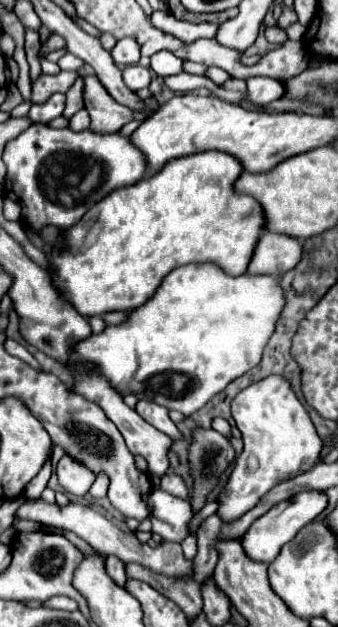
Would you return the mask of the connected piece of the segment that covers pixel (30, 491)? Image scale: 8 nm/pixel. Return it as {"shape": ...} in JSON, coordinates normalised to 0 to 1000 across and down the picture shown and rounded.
{"shape":[[[151,724],[145,726],[142,734],[133,738],[133,745],[121,748],[121,754],[104,761],[104,764],[92,764],[92,770],[80,770],[80,777],[74,777],[74,793],[121,793],[121,786],[127,786],[127,780],[139,777],[139,767],[145,767],[145,758],[154,756],[154,742],[151,742]]]}

